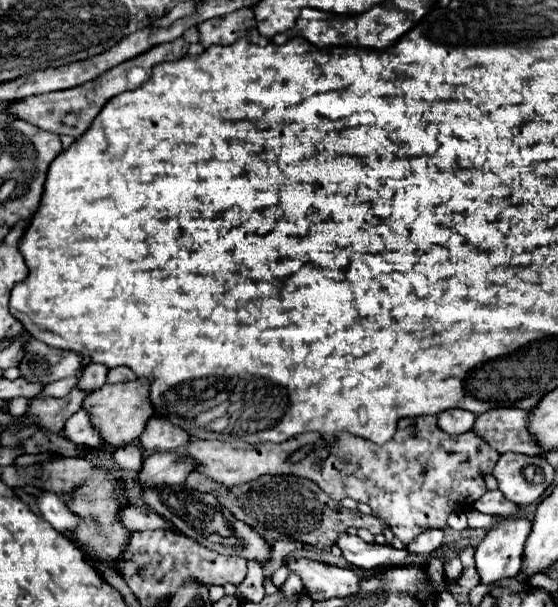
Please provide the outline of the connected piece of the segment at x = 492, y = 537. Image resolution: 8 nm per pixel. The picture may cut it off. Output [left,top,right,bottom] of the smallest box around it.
[476,517,532,585]

